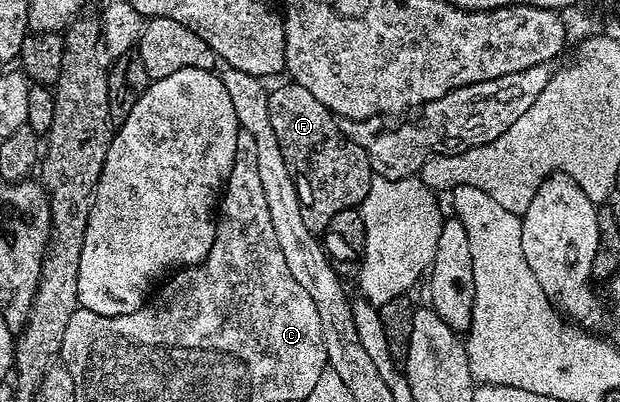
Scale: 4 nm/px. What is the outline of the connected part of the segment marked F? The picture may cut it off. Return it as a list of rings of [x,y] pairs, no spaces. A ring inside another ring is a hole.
[[[290,82],[288,86],[272,88],[269,91],[271,129],[275,129],[275,141],[279,141],[283,161],[293,178],[303,213],[303,225],[307,225],[307,229],[314,233],[323,233],[328,229],[329,222],[339,213],[360,208],[364,198],[367,197],[374,174],[364,150],[360,146],[352,147],[341,136],[341,131],[337,128],[338,120],[330,111],[319,101],[315,101],[315,97],[311,97],[311,93],[307,93],[307,89],[303,89],[297,83]]]

